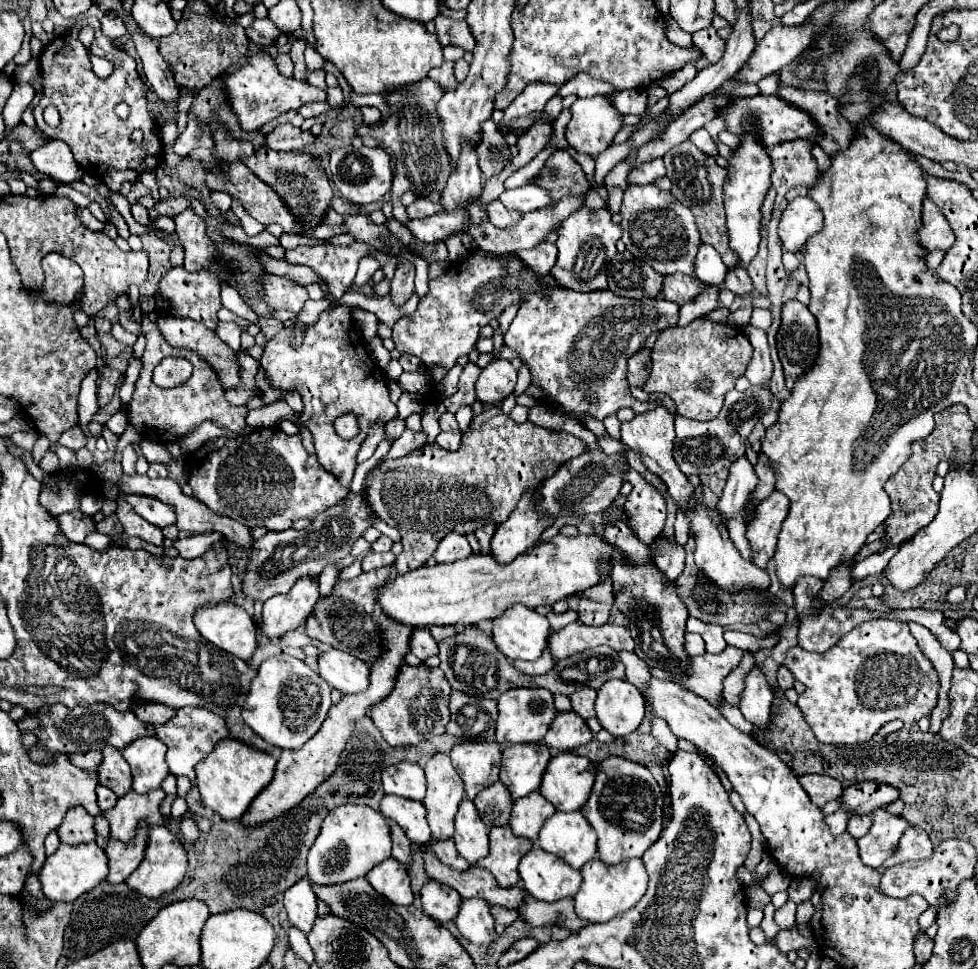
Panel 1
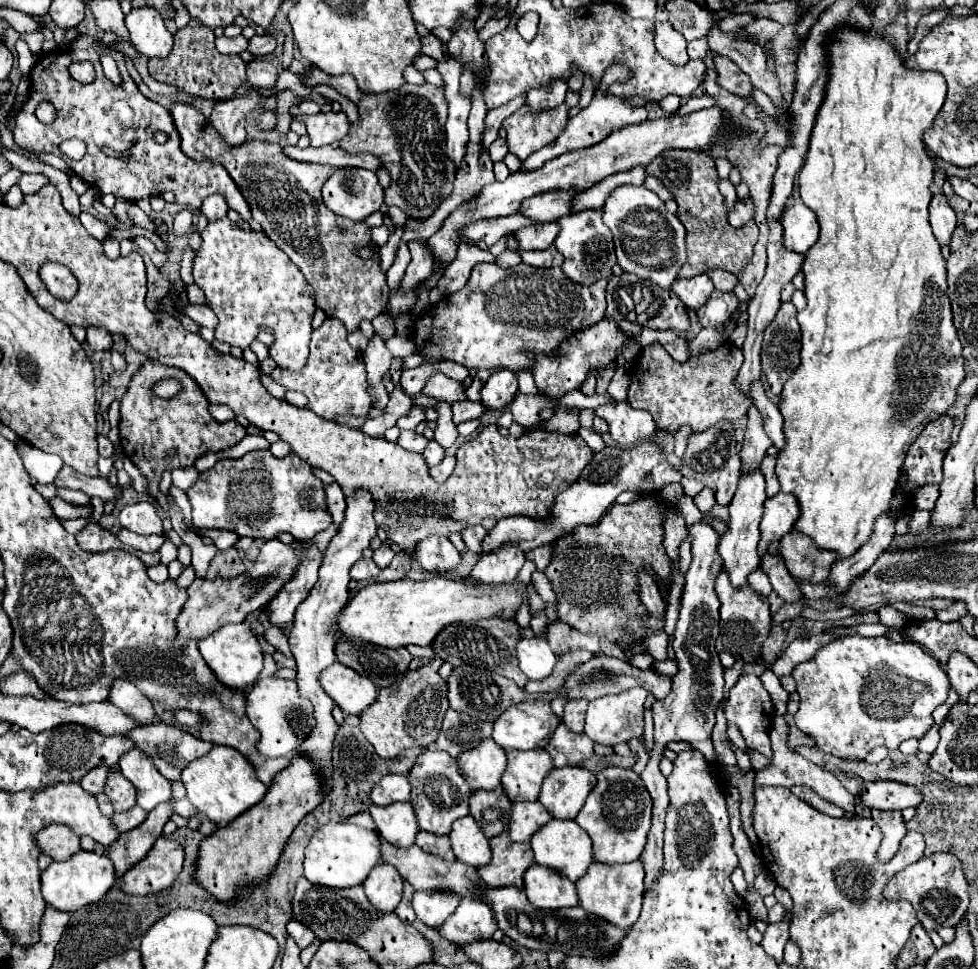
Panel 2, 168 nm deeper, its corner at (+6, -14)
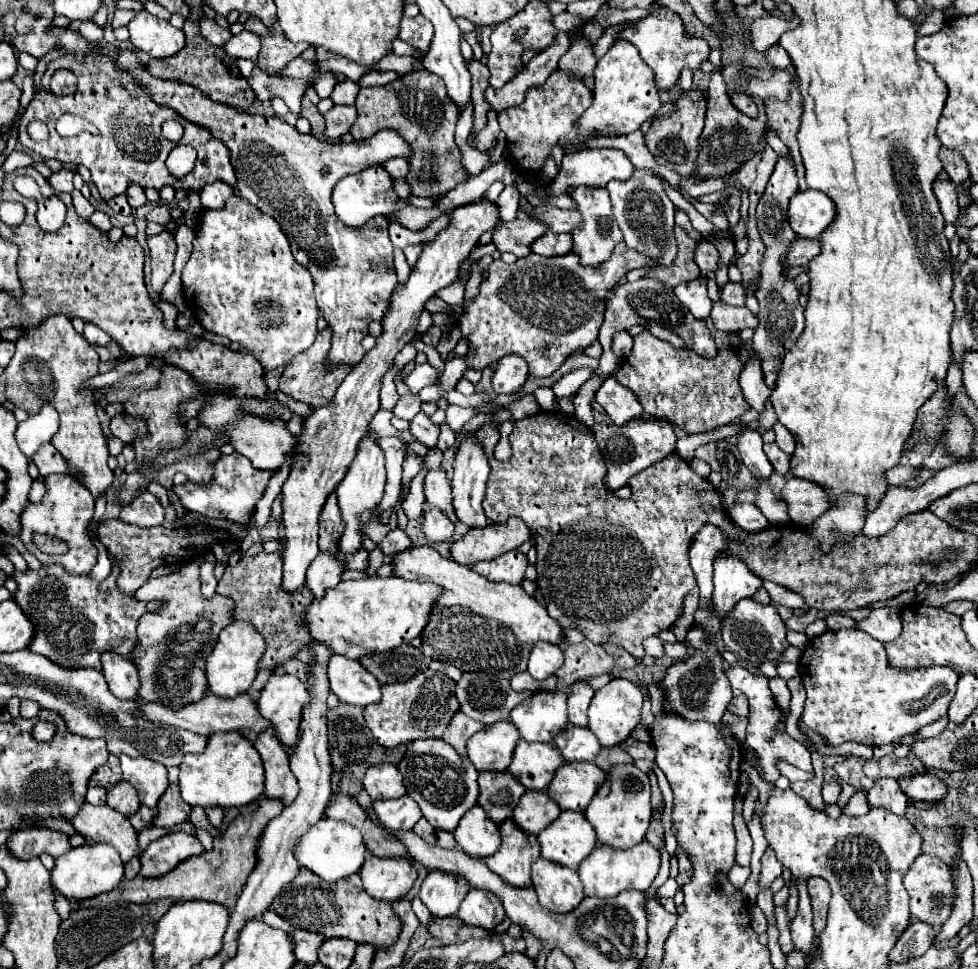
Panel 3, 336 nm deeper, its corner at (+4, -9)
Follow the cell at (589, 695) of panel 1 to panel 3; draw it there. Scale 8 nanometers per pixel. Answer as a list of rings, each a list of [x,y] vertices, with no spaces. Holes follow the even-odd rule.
[[[573,684],[569,694],[569,722],[575,726],[587,726],[587,708],[593,698],[593,690],[587,684]]]

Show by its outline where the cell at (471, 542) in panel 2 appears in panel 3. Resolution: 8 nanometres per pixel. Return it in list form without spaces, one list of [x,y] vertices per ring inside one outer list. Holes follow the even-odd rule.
[[[467,434],[459,446],[453,462],[453,506],[459,522],[469,528],[485,528],[489,522],[483,514],[481,502],[485,498],[485,486],[489,476],[489,464],[485,452],[475,442],[475,434]]]

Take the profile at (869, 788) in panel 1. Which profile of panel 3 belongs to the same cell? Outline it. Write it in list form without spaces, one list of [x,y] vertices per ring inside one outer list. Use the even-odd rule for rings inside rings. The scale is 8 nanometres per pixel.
[[[913,774],[899,778],[899,786],[913,802],[937,802],[945,796],[945,784],[931,774]]]

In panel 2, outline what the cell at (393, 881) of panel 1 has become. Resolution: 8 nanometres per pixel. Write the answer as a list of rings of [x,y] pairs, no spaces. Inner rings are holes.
[[[379,863],[363,881],[369,903],[379,911],[395,911],[403,897],[403,877],[389,863]]]

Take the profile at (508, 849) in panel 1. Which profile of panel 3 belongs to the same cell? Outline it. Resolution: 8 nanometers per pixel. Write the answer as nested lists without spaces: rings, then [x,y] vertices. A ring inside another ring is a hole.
[[[509,818],[499,826],[501,848],[485,858],[489,870],[511,886],[531,886],[531,864],[539,858],[539,842],[533,834],[521,834]]]

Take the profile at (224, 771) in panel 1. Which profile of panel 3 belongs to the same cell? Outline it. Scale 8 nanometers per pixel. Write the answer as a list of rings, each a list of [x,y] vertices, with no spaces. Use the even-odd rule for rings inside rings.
[[[215,732],[209,736],[207,748],[203,754],[187,754],[181,762],[179,786],[181,796],[191,806],[217,806],[217,808],[241,808],[253,804],[263,796],[265,772],[259,752],[247,738],[241,738],[239,732]]]

